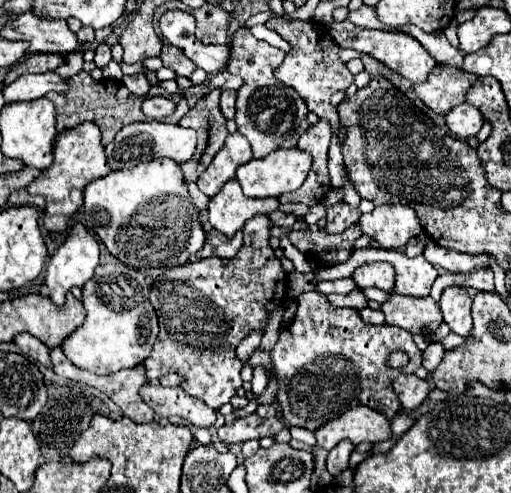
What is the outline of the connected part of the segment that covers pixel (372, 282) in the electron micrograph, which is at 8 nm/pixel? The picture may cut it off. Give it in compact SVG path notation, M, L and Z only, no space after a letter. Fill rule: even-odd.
M388 262L362 264L352 274L358 288L380 288L390 292L394 288L394 268Z

